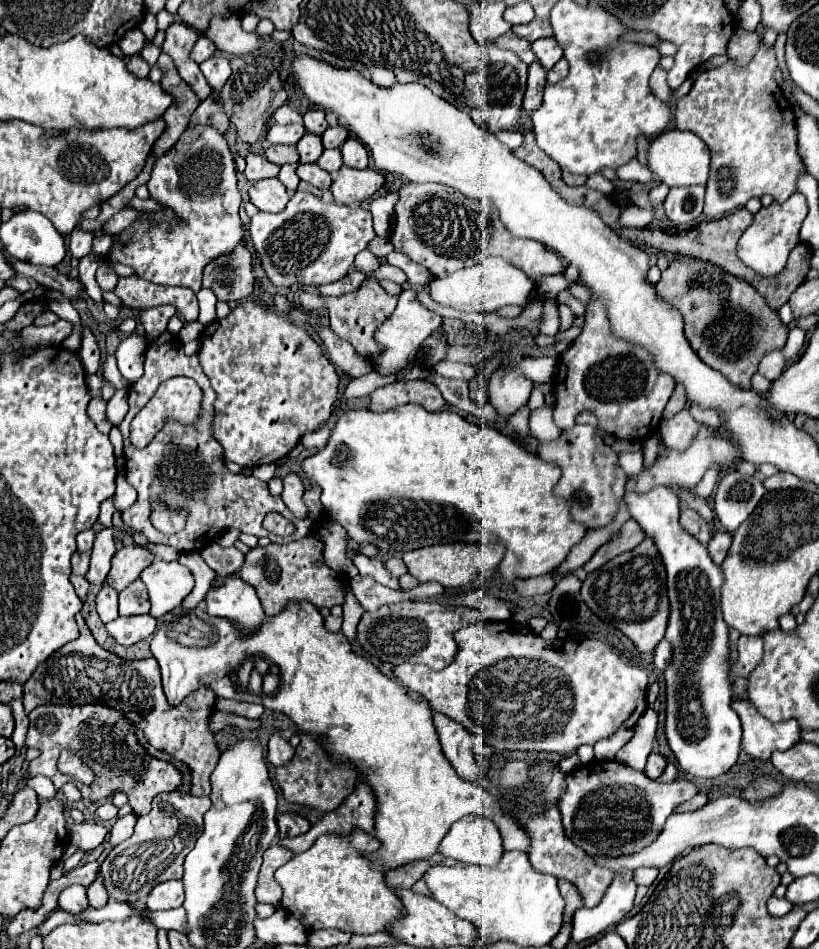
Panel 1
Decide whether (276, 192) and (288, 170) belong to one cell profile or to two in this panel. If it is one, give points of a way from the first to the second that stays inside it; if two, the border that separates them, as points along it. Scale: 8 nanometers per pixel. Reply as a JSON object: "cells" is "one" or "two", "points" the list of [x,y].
{"cells":"two","points":[[277,178],[282,183],[284,183],[286,189],[288,190],[288,193],[291,196]]}

